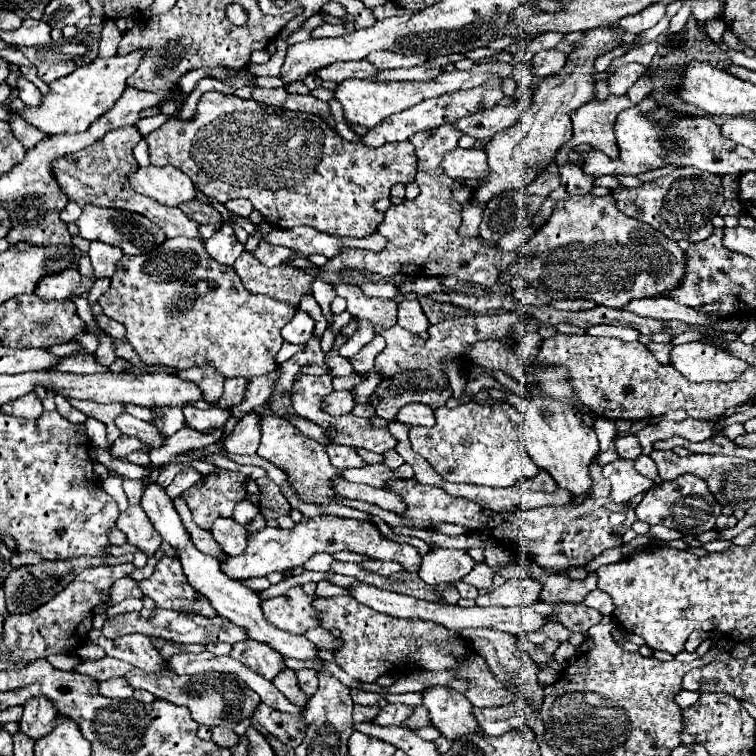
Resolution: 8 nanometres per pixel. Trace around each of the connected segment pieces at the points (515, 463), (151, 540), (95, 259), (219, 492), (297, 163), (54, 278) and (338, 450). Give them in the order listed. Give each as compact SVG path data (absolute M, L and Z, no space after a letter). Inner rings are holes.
M475 402L461 404L459 408L437 408L437 424L431 428L411 428L409 430L409 442L413 452L423 456L437 474L447 482L463 482L463 484L479 484L479 486L491 486L491 488L507 488L519 484L523 478L531 478L539 472L537 464L529 460L529 454L525 452L525 446L519 442L521 428L509 420L507 404L497 406L479 406Z
M129 506L117 518L117 528L127 536L127 544L139 548L145 556L153 556L161 546L161 536L149 524L141 506Z
M91 242L89 256L91 256L95 276L97 278L111 276L115 272L117 262L121 260L121 254L123 252L119 248L113 248L113 246L107 246L107 244L101 244L101 242Z
M217 470L189 486L181 494L181 500L187 502L195 524L203 530L211 530L217 518L229 518L235 504L247 496L245 482L247 476L243 472Z
M205 92L197 102L197 110L191 120L171 118L147 134L145 140L149 144L149 160L153 166L169 164L189 174L193 184L205 196L221 204L231 198L247 198L273 228L305 224L331 236L363 238L377 232L385 214L375 208L375 202L379 198L387 198L393 184L413 182L417 172L417 156L411 142L391 142L379 148L369 148L363 142L343 140L317 114L269 108L251 98L245 100L221 92Z
M65 270L59 274L47 274L37 282L35 296L41 300L65 300L81 284L81 274L77 270Z
M329 444L327 454L333 462L333 466L341 472L345 468L363 468L365 460L355 452L353 446L341 446L341 444Z

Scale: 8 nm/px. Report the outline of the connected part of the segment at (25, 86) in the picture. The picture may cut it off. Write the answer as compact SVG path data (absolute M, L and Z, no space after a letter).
M23 74L17 78L17 90L19 90L19 98L25 102L25 106L29 106L29 108L33 108L33 104L37 104L37 100L41 100L41 92L39 92L39 88L33 84L33 82L29 82Z

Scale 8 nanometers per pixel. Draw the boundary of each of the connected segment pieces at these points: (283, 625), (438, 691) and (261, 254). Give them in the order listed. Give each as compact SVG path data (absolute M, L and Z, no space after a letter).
M301 586L291 588L287 594L261 602L265 620L281 630L303 634L307 628L319 626L311 608L313 596L307 596Z
M445 686L427 688L423 692L423 706L429 710L433 726L451 742L467 734L483 734L473 716L473 706L461 692Z
M259 242L259 246L251 252L263 266L271 268L271 266L277 266L277 264L283 264L291 258L293 250L289 248L281 248L281 246L273 246L273 244L267 244L267 242Z

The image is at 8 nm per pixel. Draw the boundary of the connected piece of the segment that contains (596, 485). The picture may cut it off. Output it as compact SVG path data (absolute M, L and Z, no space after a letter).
M596 459L593 460L591 476L593 476L593 498L607 498L609 492L611 492L611 484L603 478L603 474L601 474L601 466L597 464Z

